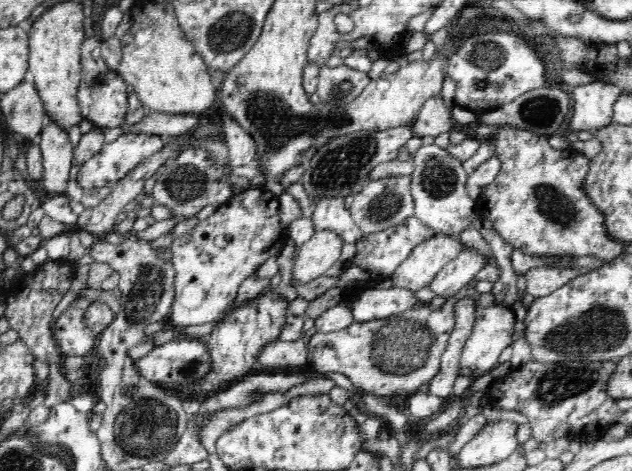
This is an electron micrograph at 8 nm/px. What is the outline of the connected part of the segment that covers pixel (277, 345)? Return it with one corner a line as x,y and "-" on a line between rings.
303,338
297,342
284,342
283,340
271,340
265,344
265,348
257,355
257,365
253,365
257,373
286,372
288,367
307,369
310,363
310,353
307,339

